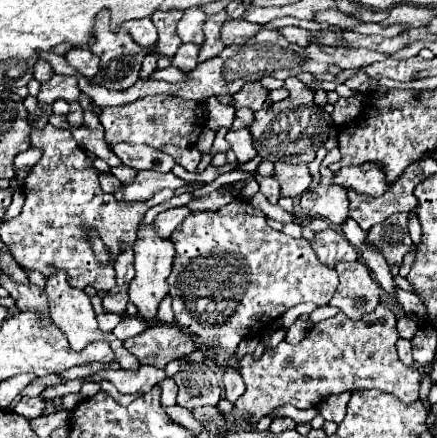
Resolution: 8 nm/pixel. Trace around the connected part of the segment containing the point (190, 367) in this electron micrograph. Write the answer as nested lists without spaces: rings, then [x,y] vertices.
[[[182,363],[174,375],[178,385],[178,405],[184,409],[196,409],[206,405],[218,405],[220,385],[216,371],[206,363]]]

